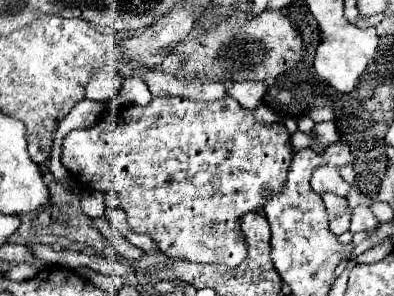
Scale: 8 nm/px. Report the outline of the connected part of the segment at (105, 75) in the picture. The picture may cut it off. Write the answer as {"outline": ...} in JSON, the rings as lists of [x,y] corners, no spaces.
{"outline":[[[96,70],[94,76],[92,76],[92,82],[86,86],[86,98],[94,100],[94,102],[110,102],[118,94],[120,86],[122,86],[122,78],[118,76],[118,72],[114,72],[114,70]]]}

